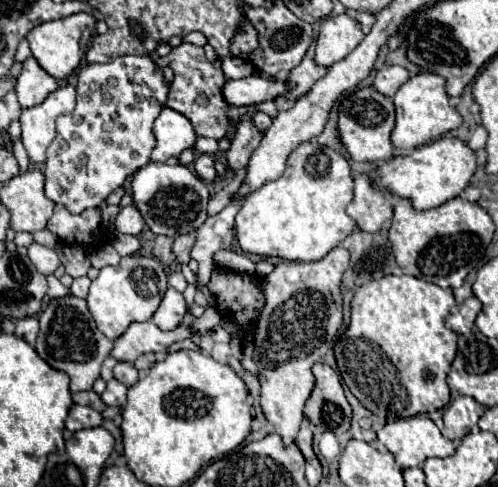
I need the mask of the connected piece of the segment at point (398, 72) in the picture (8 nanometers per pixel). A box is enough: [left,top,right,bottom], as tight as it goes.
[374,66,410,98]

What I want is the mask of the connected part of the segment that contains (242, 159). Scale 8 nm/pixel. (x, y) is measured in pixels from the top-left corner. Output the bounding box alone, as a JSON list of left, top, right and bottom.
[226,118,264,170]

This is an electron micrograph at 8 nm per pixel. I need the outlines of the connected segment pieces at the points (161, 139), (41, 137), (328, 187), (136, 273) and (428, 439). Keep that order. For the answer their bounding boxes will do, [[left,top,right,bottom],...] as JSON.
[[152,108,196,162],[22,84,76,164],[236,140,354,262],[86,254,168,340],[377,414,456,470]]

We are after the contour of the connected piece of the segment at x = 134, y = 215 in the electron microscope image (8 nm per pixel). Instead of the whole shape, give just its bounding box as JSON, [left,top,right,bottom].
[116,204,146,236]

